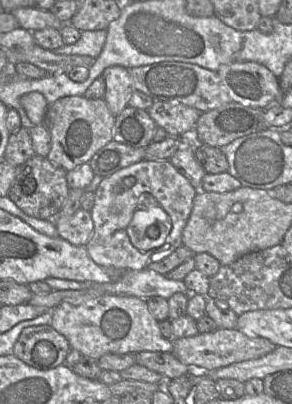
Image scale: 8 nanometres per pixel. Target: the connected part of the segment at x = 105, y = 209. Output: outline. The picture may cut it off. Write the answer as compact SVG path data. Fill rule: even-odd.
M143 159L110 176L103 177L94 194L95 203L90 211L94 230L85 245L88 255L100 266L138 271L147 268L152 261L163 259L183 245L182 233L192 212L197 191L170 160ZM143 193L150 193L170 216L172 222L172 228L165 243L145 252L132 245L127 233L127 227Z

